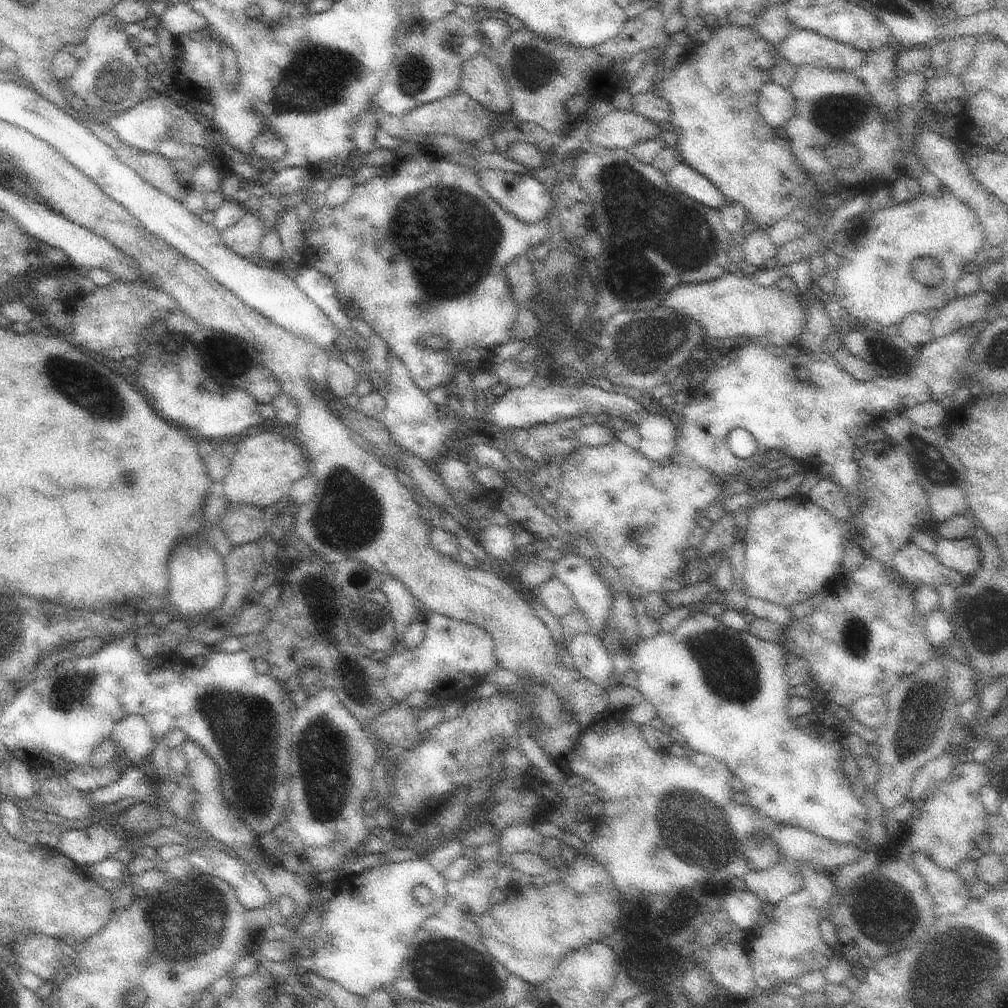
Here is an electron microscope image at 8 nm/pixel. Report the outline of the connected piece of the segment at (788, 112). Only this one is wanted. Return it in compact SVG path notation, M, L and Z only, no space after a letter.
M767 82L759 92L757 108L759 108L759 114L763 116L763 120L779 132L795 116L797 104L795 104L791 90L783 88L775 82Z

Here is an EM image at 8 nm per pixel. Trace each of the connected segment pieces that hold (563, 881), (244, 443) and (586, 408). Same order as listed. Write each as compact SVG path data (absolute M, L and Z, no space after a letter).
M579 852L575 854L575 862L569 868L563 868L555 882L549 882L543 888L533 884L515 886L507 892L507 900L503 904L493 904L493 908L485 912L477 922L481 942L485 944L487 952L507 968L509 974L515 974L523 978L531 988L537 988L555 972L565 954L583 948L591 942L599 942L601 938L611 936L615 932L619 922L621 900L623 896L615 888L611 874L587 852Z
M265 430L243 434L239 440L235 440L235 444L237 446L233 448L231 468L223 480L223 494L233 504L255 504L267 510L271 516L271 504L289 496L293 484L309 474L309 462L303 454L303 448L283 438L281 434Z
M533 384L525 386L525 388L513 388L507 390L501 398L491 400L489 404L485 404L485 414L487 420L493 422L499 430L505 432L517 432L517 430L531 430L537 424L555 424L555 422L563 422L565 418L579 418L581 414L595 414L599 420L611 420L611 418L623 418L627 420L631 426L637 428L639 434L639 448L641 454L653 462L659 462L661 466L669 466L671 464L671 454L677 448L677 436L679 430L675 424L671 424L671 420L657 416L657 414L649 414L645 408L641 408L641 404L633 398L627 398L625 394L617 394L617 392L605 392L597 386L557 386L551 384L547 388L537 388Z

